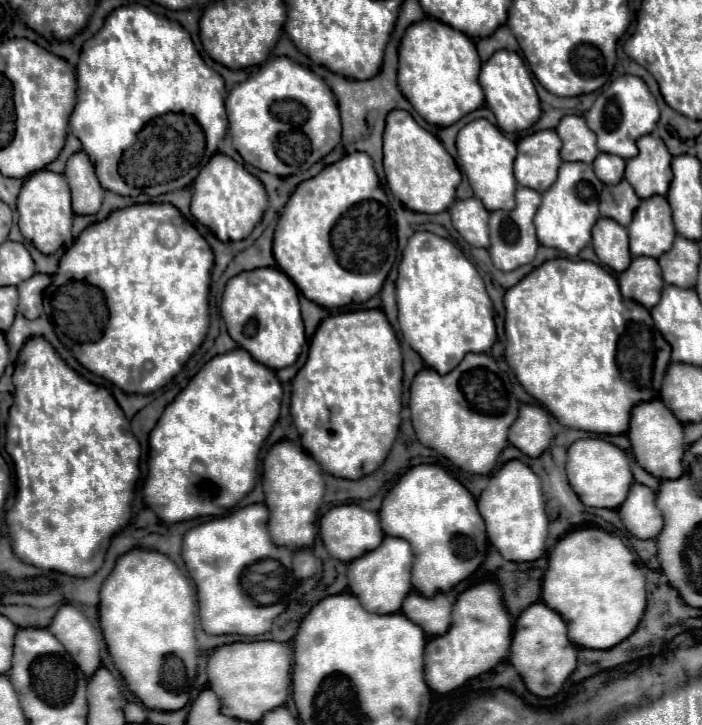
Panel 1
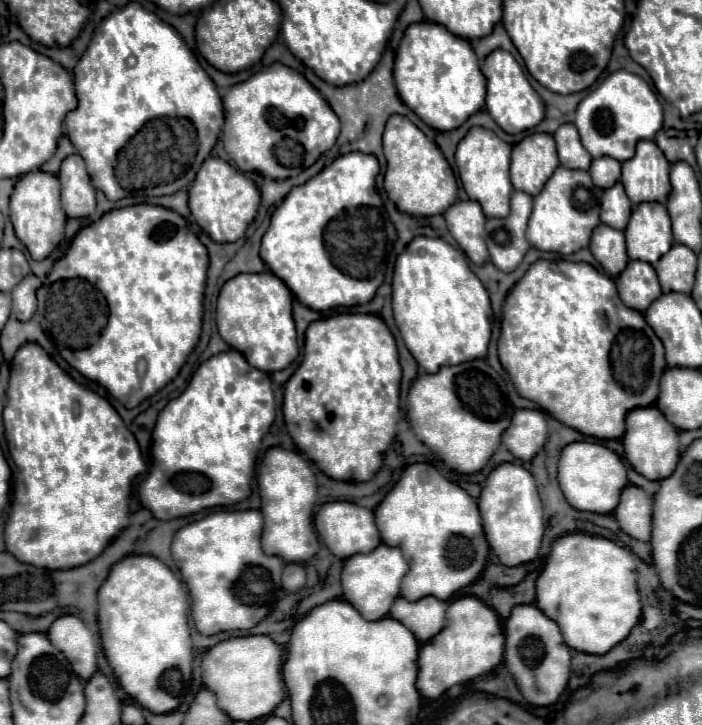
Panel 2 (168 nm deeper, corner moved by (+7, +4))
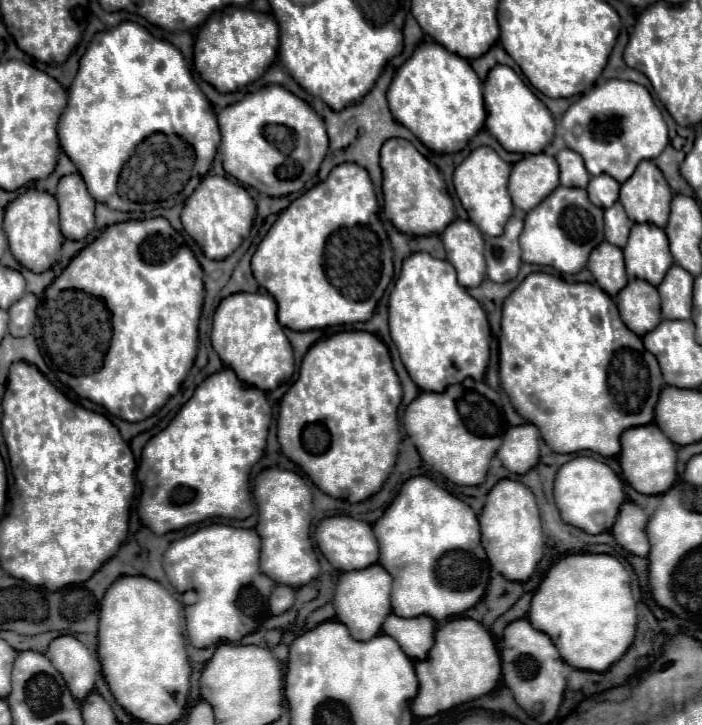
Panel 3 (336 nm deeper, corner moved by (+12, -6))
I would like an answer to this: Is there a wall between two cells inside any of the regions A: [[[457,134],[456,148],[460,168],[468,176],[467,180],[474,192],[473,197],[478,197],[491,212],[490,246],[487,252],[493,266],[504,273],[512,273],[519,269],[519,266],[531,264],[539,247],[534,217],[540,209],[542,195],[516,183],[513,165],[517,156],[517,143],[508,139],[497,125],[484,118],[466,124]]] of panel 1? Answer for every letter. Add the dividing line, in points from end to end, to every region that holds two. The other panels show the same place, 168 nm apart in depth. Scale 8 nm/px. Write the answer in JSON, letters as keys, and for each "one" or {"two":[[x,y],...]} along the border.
{"A":{"two":[[518,186],[514,193],[514,207],[509,210],[497,209],[491,213]]}}

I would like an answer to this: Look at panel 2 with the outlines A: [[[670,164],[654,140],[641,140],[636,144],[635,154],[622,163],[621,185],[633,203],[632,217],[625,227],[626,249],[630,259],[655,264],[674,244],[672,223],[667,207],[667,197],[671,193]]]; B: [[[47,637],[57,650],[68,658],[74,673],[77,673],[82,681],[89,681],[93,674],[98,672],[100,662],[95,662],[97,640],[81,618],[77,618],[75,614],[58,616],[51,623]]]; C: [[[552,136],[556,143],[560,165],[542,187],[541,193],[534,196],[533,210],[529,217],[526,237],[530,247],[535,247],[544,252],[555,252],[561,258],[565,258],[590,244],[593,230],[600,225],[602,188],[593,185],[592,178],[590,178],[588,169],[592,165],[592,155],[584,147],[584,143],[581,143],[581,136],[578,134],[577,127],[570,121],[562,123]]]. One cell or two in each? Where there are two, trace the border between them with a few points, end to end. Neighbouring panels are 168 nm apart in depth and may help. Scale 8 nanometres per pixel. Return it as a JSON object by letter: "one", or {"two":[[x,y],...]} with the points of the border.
{"A":{"two":[[663,204],[660,201],[654,200],[641,201],[634,205]]},"B":"one","C":{"two":[[560,165],[574,168],[587,171]]}}

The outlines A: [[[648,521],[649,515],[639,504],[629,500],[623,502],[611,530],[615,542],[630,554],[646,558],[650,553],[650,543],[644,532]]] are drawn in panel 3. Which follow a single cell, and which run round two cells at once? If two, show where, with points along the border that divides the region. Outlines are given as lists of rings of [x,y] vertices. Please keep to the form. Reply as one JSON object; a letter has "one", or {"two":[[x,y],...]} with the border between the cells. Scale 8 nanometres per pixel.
{"A":"one"}

